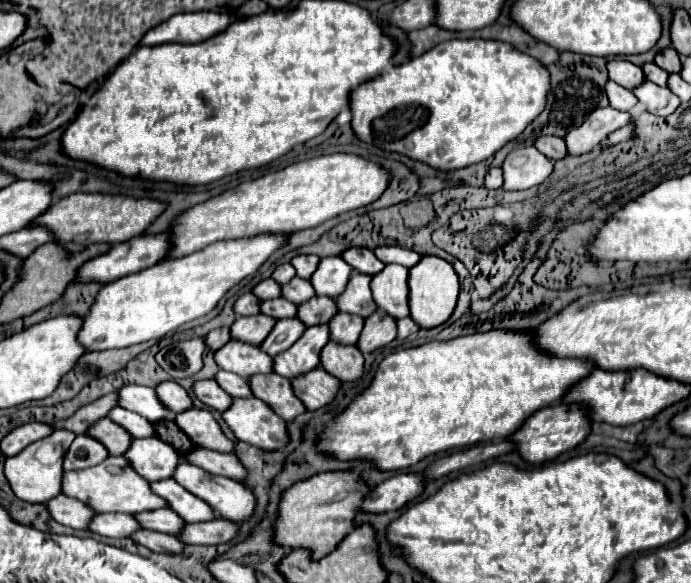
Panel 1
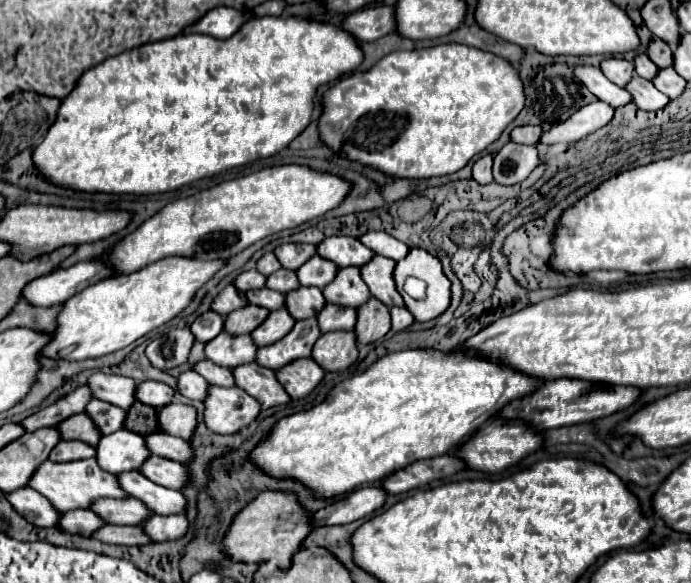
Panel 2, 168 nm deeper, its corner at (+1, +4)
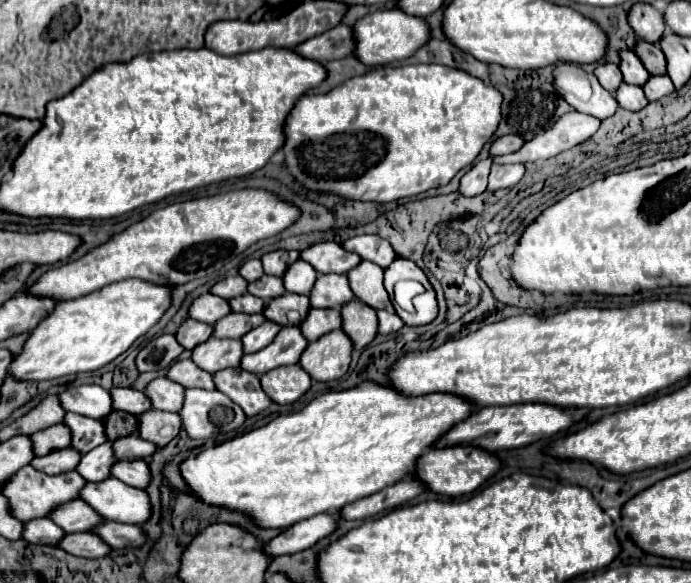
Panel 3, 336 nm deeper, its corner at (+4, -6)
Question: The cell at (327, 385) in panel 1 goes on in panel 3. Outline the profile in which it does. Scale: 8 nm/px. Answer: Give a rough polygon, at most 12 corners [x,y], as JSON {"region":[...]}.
{"region":[[300,365],[264,373],[260,385],[274,403],[288,405],[310,389]]}

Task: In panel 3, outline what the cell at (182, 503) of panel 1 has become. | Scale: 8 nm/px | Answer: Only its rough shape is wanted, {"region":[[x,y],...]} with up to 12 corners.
{"region":[[114,477],[86,483],[80,499],[108,521],[150,517],[144,489]]}

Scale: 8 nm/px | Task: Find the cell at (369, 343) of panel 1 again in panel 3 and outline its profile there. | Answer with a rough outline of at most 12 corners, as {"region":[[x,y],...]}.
{"region":[[354,299],[340,309],[342,331],[356,349],[378,333],[376,311]]}

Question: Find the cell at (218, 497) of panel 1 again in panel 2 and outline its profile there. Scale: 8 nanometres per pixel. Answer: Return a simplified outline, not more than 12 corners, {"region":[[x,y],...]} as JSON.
{"region":[[151,455],[143,475],[179,489],[191,479],[187,465]]}

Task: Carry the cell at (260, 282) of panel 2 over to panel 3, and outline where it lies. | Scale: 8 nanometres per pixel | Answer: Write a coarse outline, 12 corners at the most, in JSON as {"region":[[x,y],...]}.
{"region":[[240,275],[220,279],[210,293],[232,299],[248,291]]}

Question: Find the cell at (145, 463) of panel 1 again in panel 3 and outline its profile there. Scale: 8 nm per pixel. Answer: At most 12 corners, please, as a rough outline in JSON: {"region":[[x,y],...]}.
{"region":[[106,441],[82,455],[76,471],[86,481],[104,481],[114,463]]}

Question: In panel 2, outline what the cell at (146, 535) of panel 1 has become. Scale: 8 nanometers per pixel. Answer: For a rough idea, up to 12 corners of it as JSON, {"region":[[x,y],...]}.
{"region":[[103,525],[93,537],[115,545],[149,545],[145,529]]}

